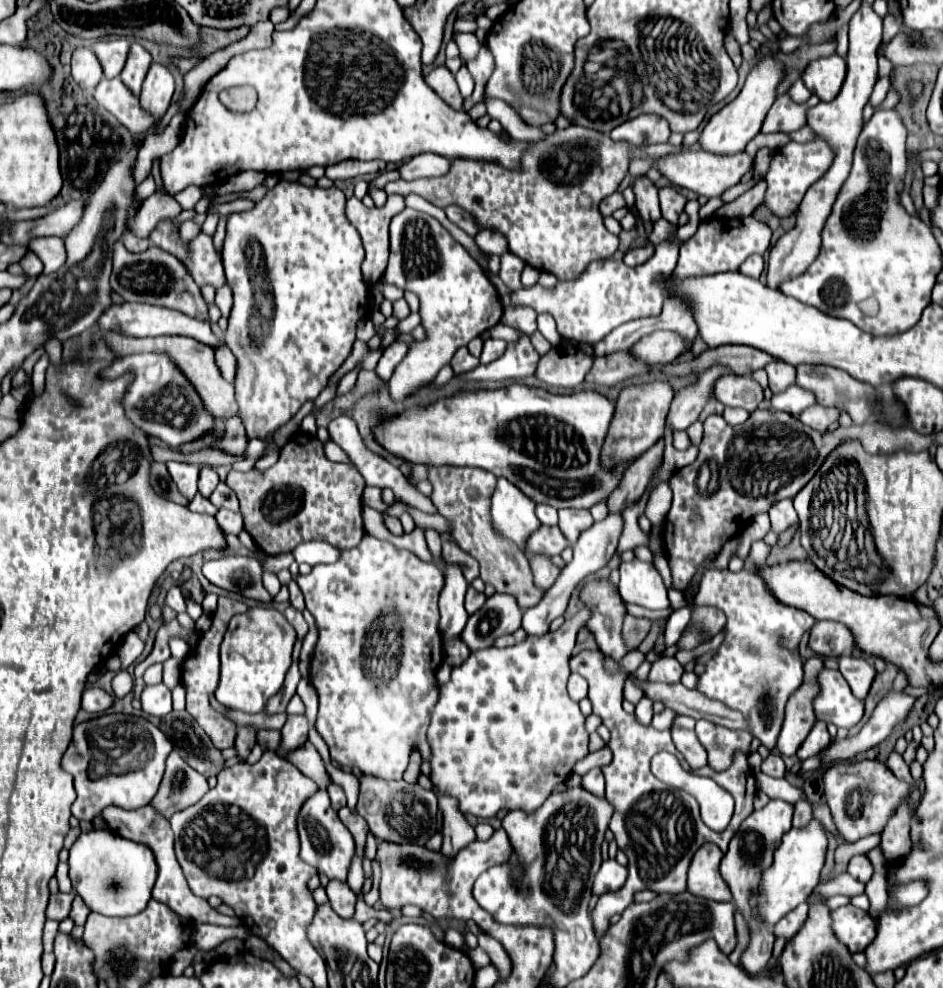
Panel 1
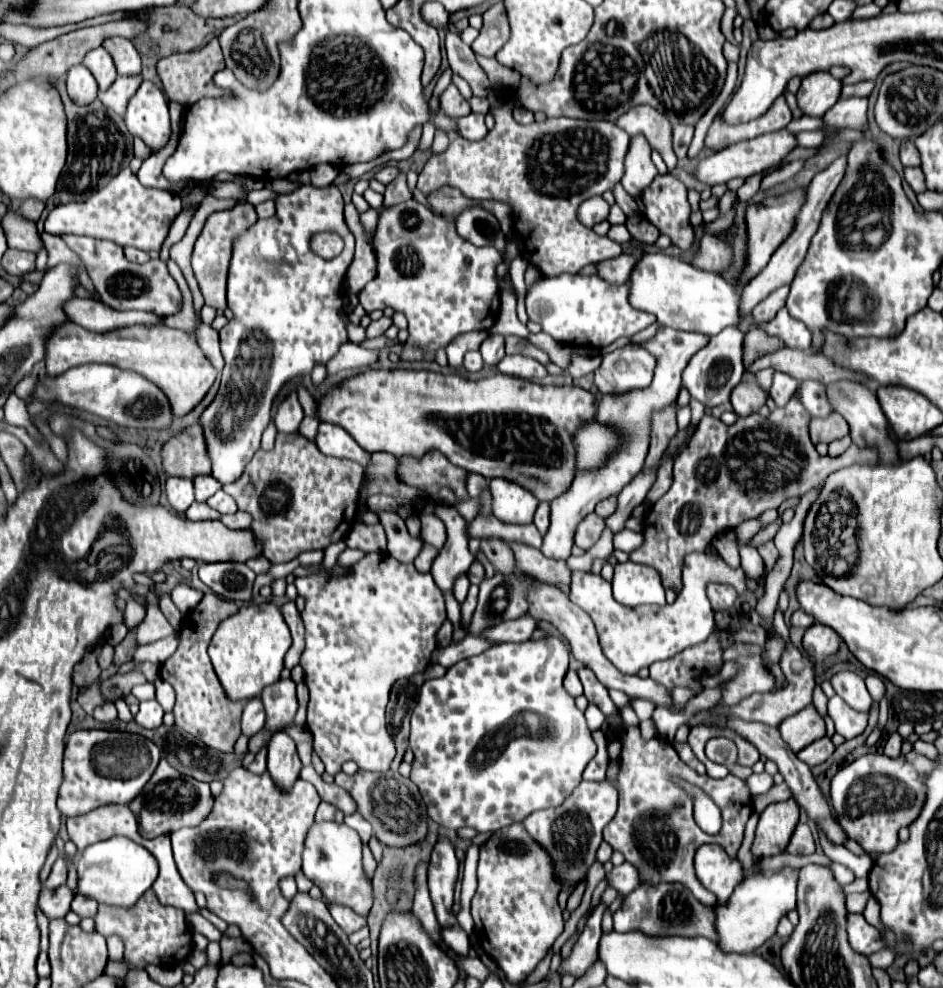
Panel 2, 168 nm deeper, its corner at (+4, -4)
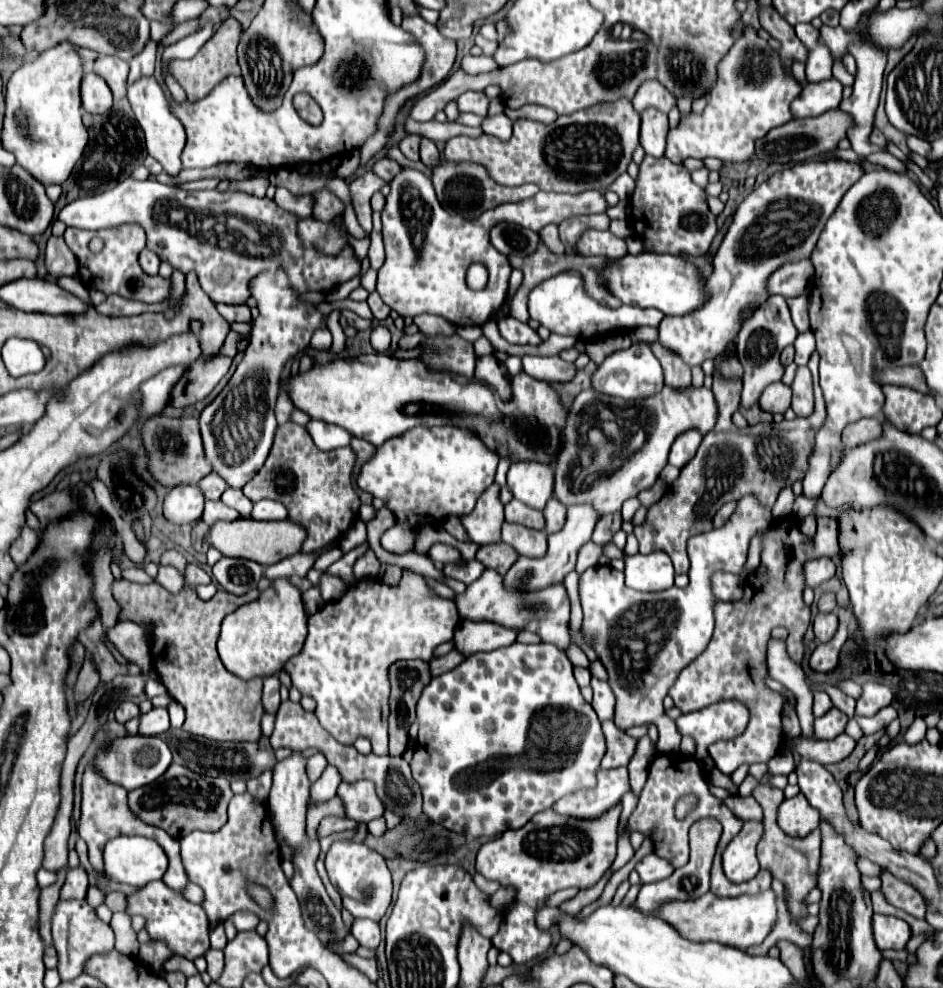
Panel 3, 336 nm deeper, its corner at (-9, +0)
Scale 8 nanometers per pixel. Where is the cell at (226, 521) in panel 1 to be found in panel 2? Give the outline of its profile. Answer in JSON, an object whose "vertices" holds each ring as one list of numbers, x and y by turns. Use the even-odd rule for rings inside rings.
{"vertices":[[237,511,233,515,223,515,221,521,229,527,229,529,247,529,251,527,251,515,245,511]]}

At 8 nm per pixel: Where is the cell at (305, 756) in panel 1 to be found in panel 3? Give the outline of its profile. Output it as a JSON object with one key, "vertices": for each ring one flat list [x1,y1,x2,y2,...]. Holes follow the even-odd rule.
{"vertices":[[356,781,356,783,340,783,338,797,344,803,346,815,356,821,372,821,382,817,384,805,378,799,374,785,370,781]]}

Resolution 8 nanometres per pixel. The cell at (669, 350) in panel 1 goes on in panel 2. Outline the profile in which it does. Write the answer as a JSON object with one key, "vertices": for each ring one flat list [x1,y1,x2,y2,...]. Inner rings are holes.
{"vertices":[[631,343,603,355,603,361,595,371,593,383,603,395,629,393,651,385,653,369,653,355,637,343]]}

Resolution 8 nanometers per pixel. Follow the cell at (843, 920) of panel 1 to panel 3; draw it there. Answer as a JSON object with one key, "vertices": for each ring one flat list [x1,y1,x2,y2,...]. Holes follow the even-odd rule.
{"vertices":[[874,915,872,917,872,931,874,941,884,949,904,949,904,945,910,939,910,927,906,921,898,917,886,917,886,915]]}

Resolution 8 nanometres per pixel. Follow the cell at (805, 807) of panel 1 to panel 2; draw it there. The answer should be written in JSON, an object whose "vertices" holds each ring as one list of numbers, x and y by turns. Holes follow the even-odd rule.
{"vertices":[[805,823,793,833,785,853,791,853,791,855,811,855,811,853,815,853,815,841,813,841,813,835,811,835,811,829]]}

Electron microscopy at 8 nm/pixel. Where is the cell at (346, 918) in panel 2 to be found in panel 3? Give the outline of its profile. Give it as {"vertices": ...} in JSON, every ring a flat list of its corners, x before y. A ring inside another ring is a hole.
{"vertices":[[354,919,352,935,360,941,360,945,366,945,366,947,376,949,380,943,380,927,376,921,370,921,370,919]]}

